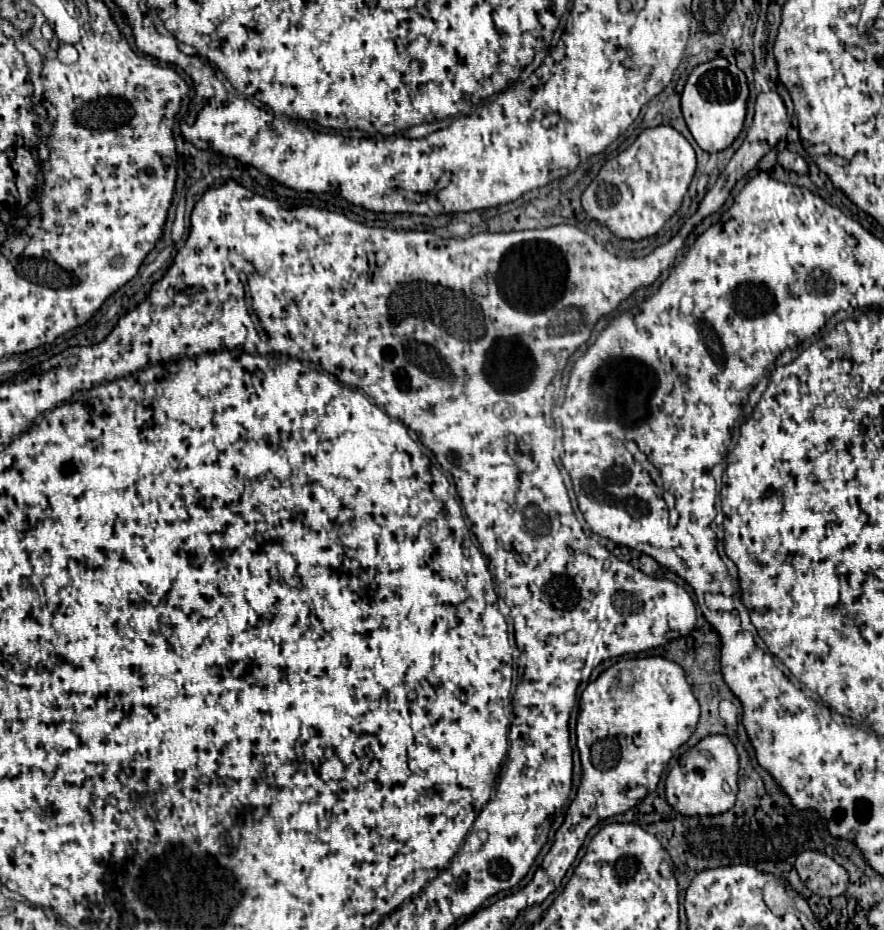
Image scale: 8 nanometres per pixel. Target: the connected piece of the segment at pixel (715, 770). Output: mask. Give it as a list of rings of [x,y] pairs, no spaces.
[[[708,735],[690,749],[666,779],[666,799],[682,815],[718,815],[734,807],[738,793],[738,751],[728,735]]]

